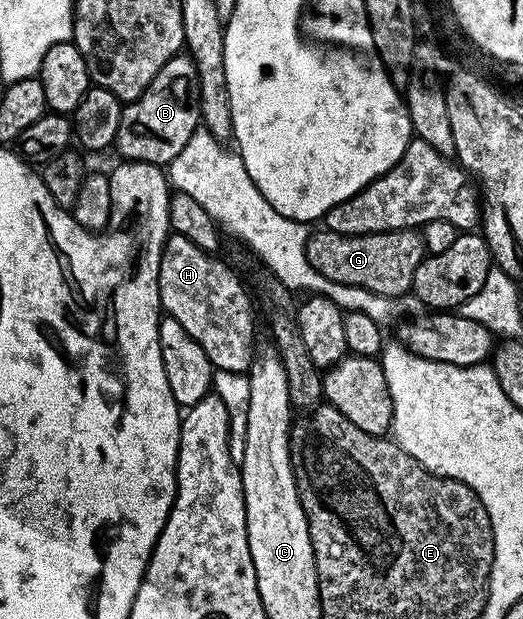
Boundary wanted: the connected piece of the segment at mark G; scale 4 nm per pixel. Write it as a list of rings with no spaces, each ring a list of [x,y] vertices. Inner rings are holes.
[[[317,229],[307,244],[308,262],[326,279],[367,289],[377,296],[401,298],[411,290],[413,272],[425,257],[423,235],[418,229],[390,230],[380,234],[342,234]]]

